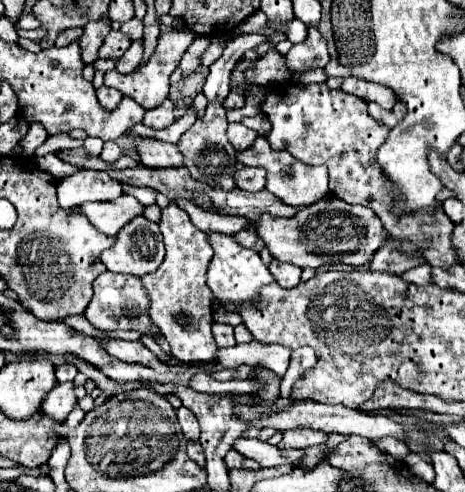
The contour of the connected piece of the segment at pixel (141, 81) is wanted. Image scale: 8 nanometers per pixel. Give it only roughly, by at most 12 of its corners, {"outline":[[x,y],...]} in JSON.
{"outline":[[191,29],[161,33],[147,63],[105,85],[155,109],[169,77],[195,39]]}

